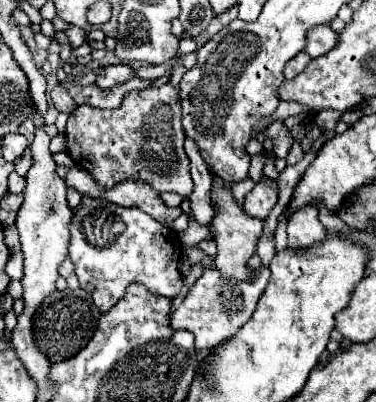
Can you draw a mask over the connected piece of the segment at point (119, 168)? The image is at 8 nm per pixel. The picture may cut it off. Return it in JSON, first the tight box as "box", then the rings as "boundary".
{"box":[65,84,193,196],"boundary":[[[175,84],[129,92],[117,110],[77,106],[67,120],[65,136],[71,158],[81,168],[87,168],[103,188],[123,180],[143,180],[161,194],[177,192],[179,196],[189,196],[193,190],[189,158],[183,150],[179,86]]]}

